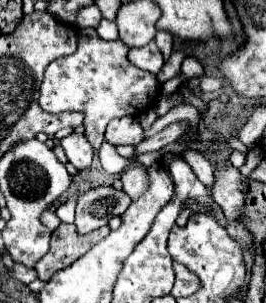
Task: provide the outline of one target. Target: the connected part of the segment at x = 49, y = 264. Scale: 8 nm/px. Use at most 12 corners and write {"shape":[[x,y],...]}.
{"shape":[[74,225],[52,231],[50,251],[34,265],[38,279],[80,259],[110,233],[80,235]]}

